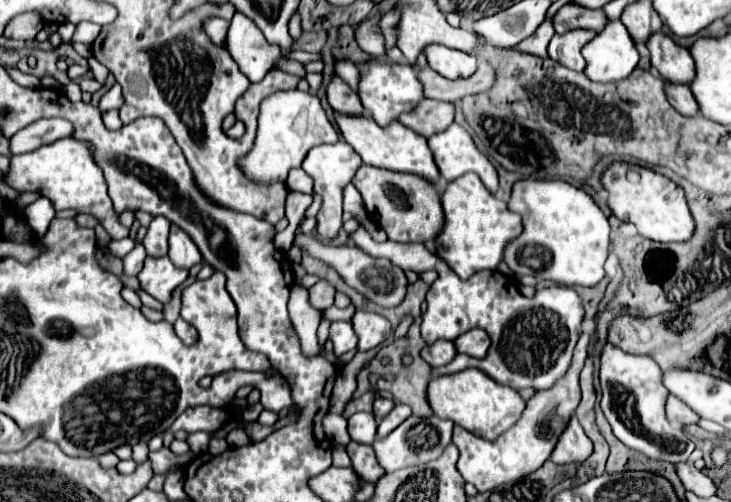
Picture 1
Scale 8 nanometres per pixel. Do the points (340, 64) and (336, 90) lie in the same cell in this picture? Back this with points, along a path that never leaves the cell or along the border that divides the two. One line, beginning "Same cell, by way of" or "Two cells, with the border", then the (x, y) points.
Two cells, with the border (336, 74), (343, 81), (345, 81), (347, 85), (350, 85), (357, 92)

